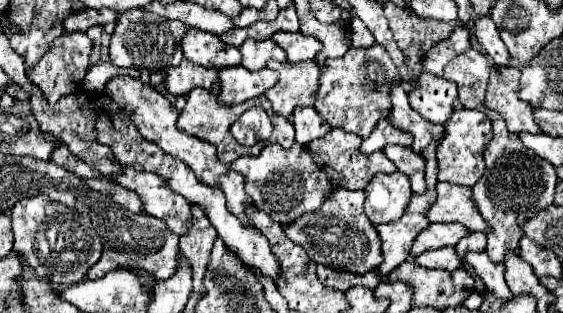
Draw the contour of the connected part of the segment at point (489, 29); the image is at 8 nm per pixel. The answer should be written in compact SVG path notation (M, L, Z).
M479 17L475 21L475 29L473 29L479 45L483 47L483 51L497 63L497 65L509 65L509 53L499 37L499 31L495 27L495 23L491 21L491 17Z

